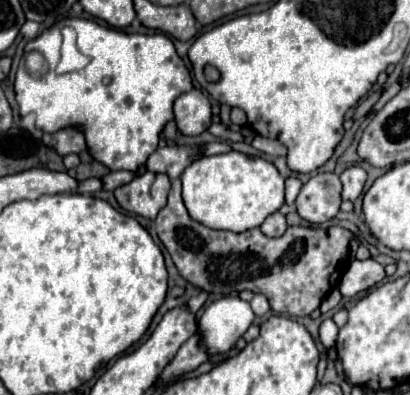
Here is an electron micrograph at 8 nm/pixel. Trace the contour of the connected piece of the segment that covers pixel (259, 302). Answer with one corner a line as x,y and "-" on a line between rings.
254,294
254,298
250,300
250,306
252,306
252,310
254,310
256,316
264,316
264,314
270,312
270,304
268,304
268,300
266,300
264,294

